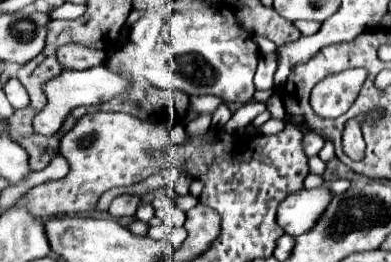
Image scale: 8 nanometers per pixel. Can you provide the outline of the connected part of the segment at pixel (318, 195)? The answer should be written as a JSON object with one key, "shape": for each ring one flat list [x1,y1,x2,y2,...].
{"shape":[[325,185,315,189,299,189,279,203,277,223,285,229,287,235,299,237,317,225,333,197,335,195]]}

